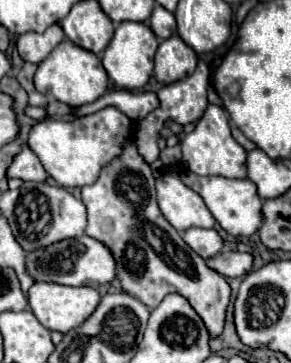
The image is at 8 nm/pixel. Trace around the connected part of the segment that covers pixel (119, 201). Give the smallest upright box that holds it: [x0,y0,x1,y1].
[82,141,232,337]

